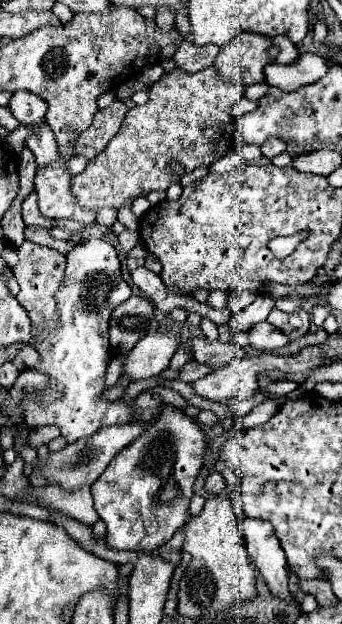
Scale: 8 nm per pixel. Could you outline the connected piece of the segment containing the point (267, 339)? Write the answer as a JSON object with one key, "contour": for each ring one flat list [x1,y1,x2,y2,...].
{"contour":[[266,320,264,322,258,322,254,326,250,326,248,330,248,342,252,348,256,350,276,350,276,348,282,348,290,342,290,338,286,334,280,334,280,330,276,330,272,324,268,324]]}

